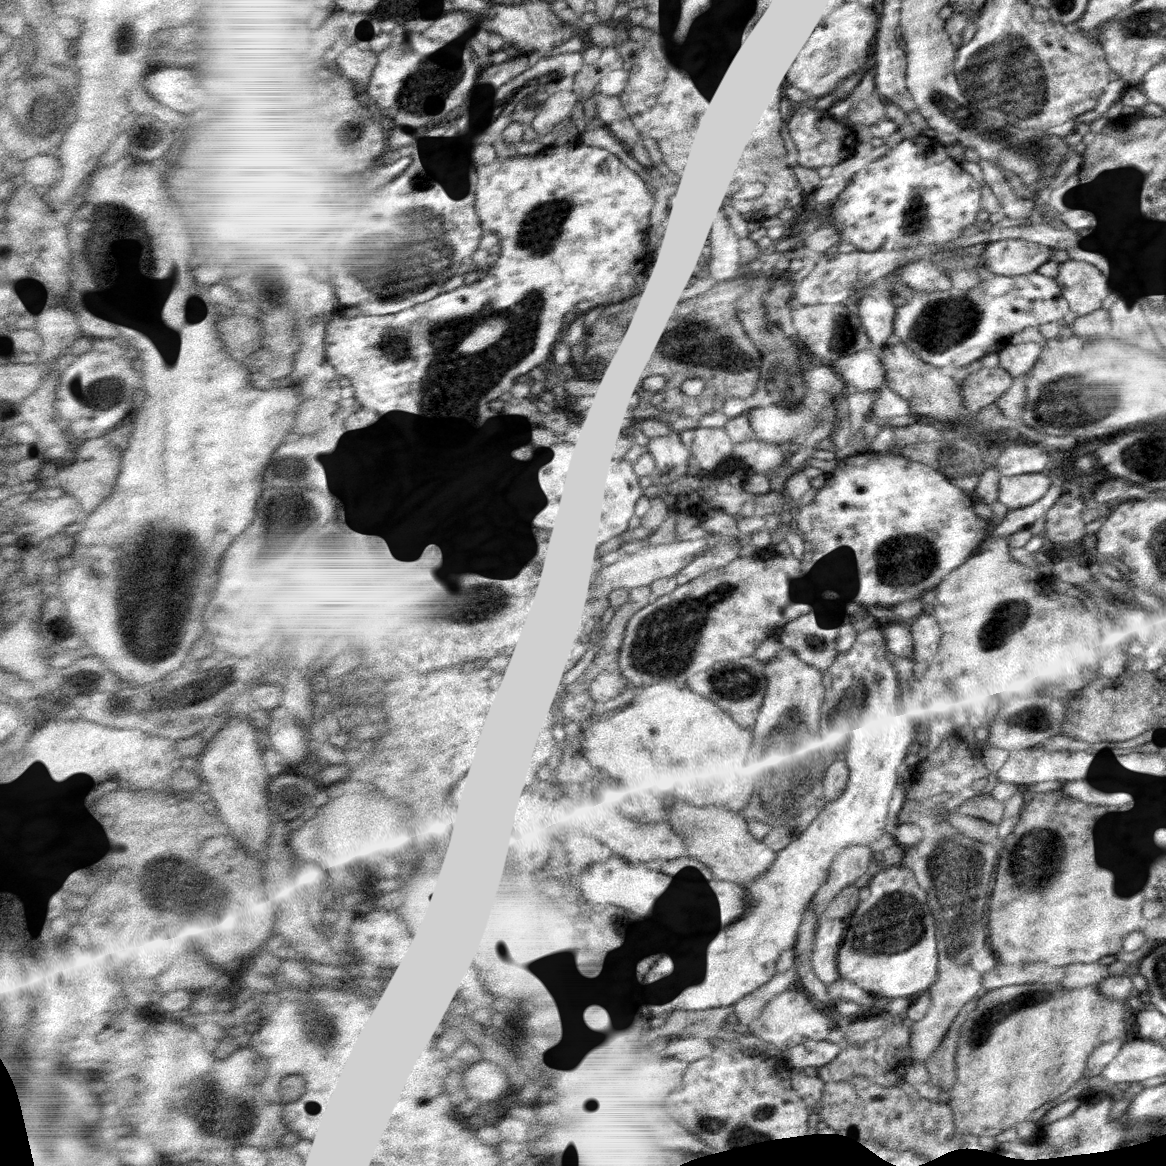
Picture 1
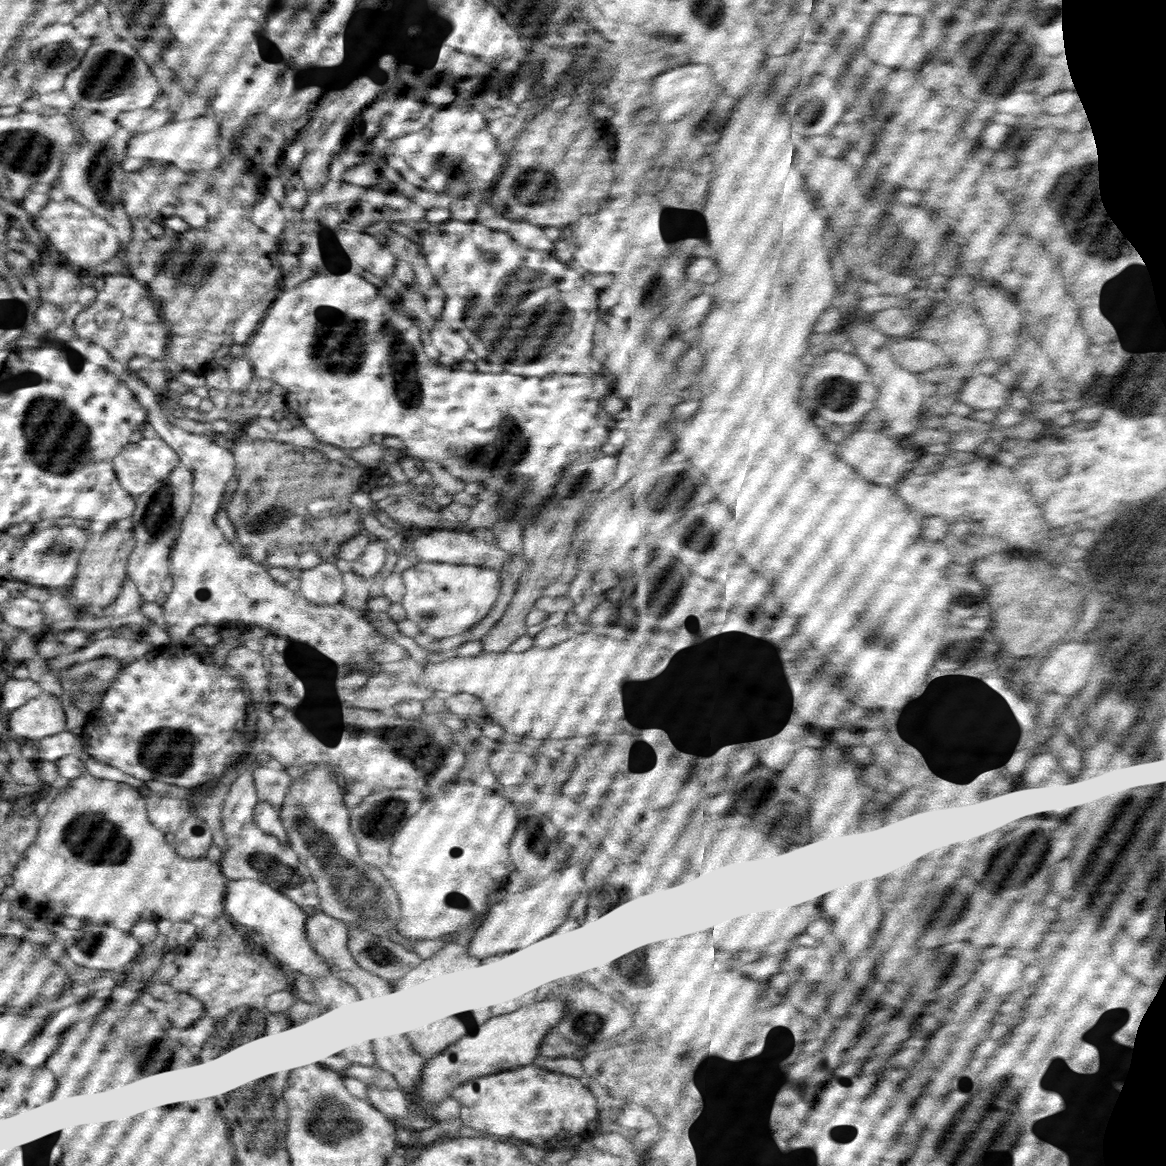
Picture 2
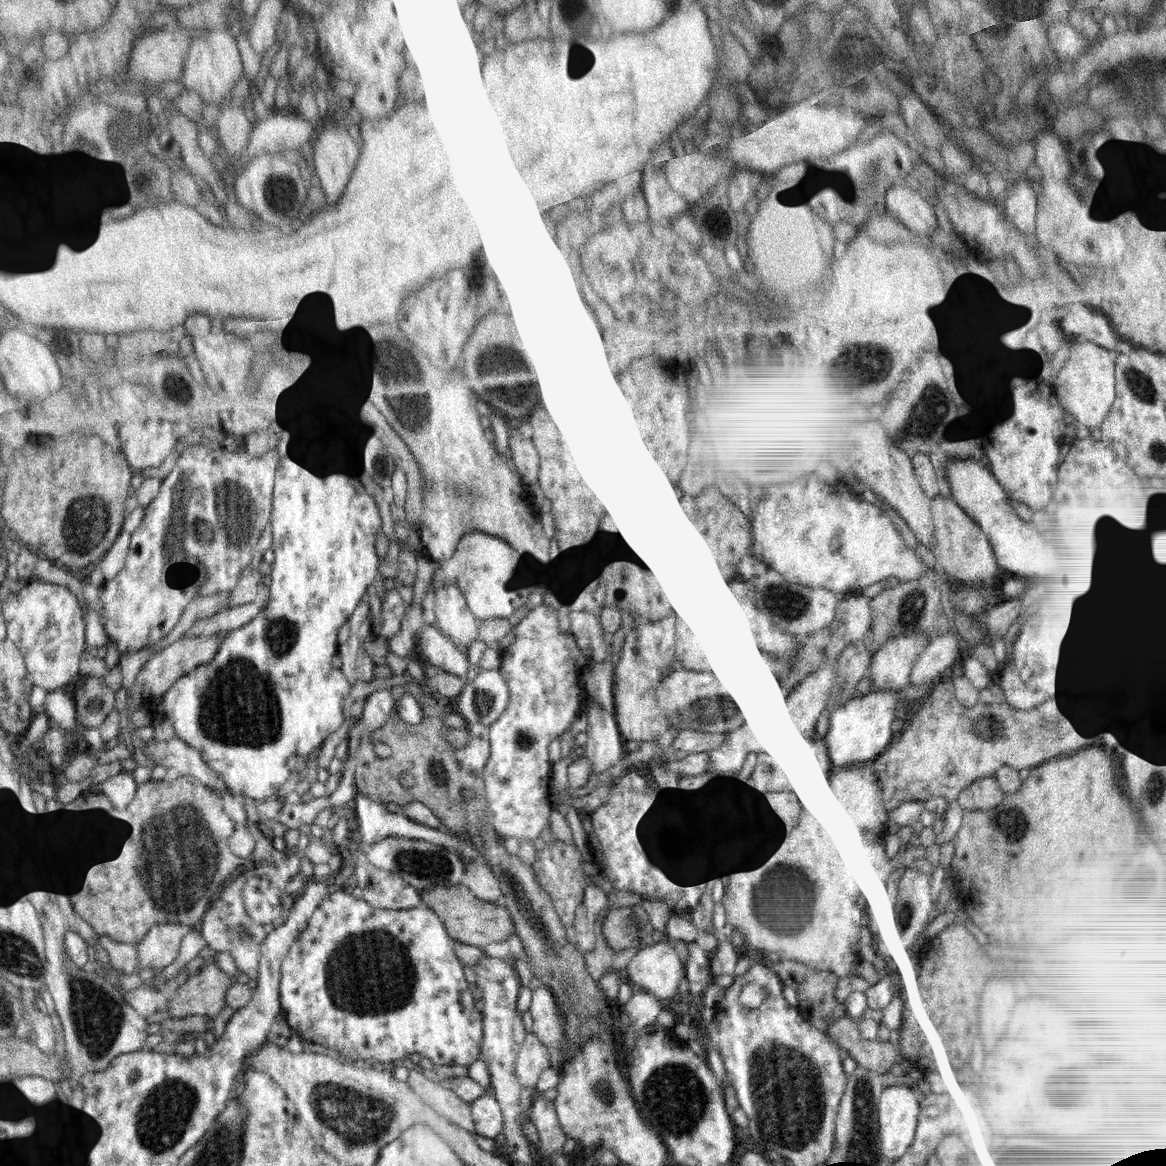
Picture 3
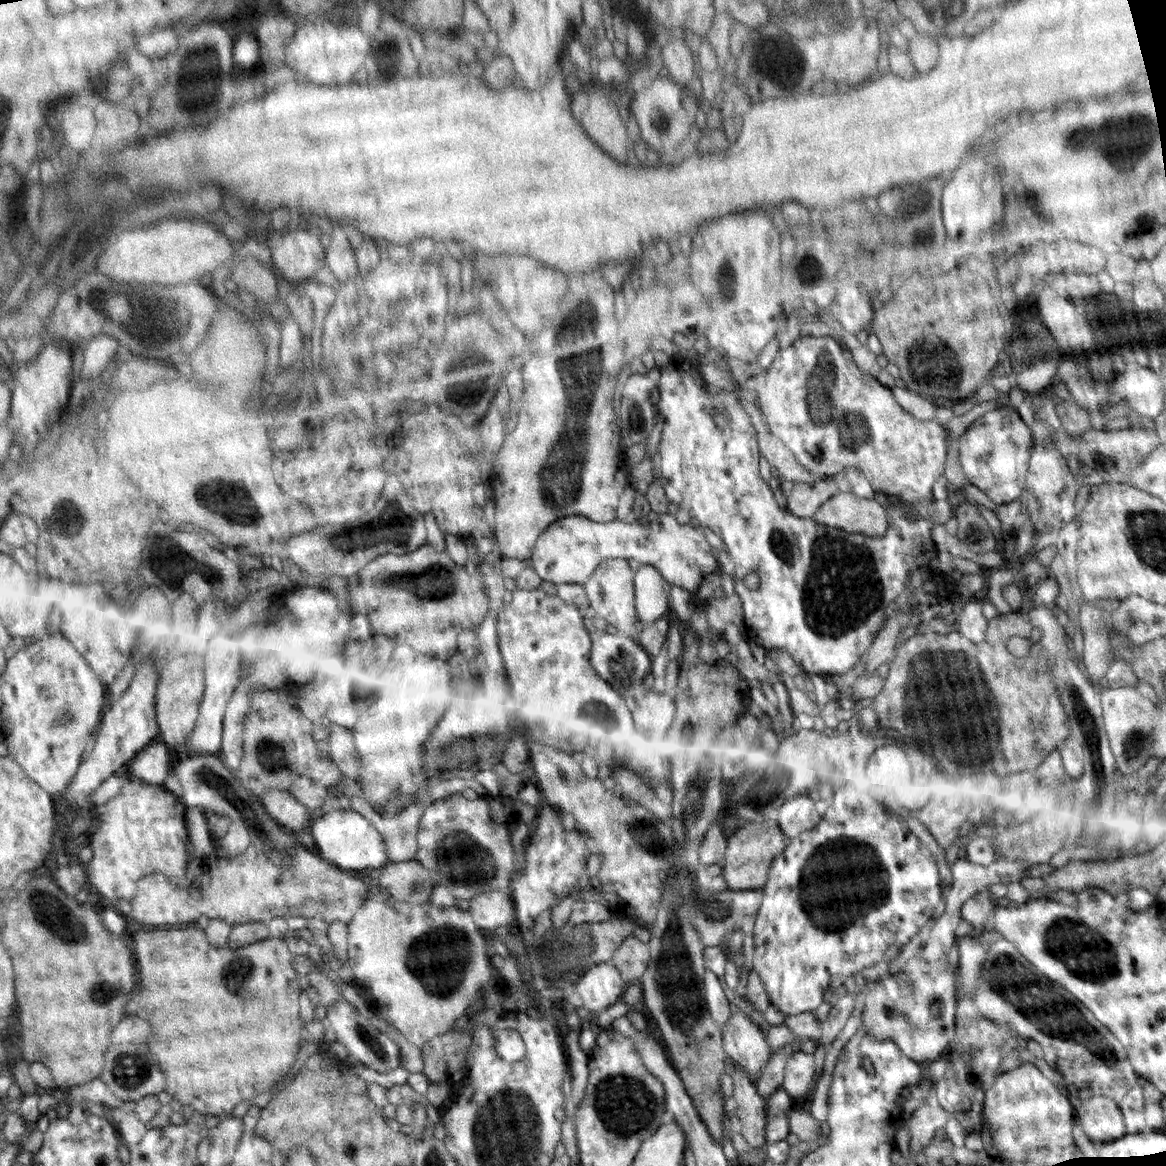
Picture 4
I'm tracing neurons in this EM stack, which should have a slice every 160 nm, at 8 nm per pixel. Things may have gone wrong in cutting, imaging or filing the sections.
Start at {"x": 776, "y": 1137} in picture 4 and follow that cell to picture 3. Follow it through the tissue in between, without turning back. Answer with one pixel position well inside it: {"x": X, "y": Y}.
{"x": 501, "y": 986}

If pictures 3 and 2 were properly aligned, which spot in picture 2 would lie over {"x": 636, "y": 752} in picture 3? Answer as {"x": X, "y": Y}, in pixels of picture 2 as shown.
{"x": 262, "y": 716}

